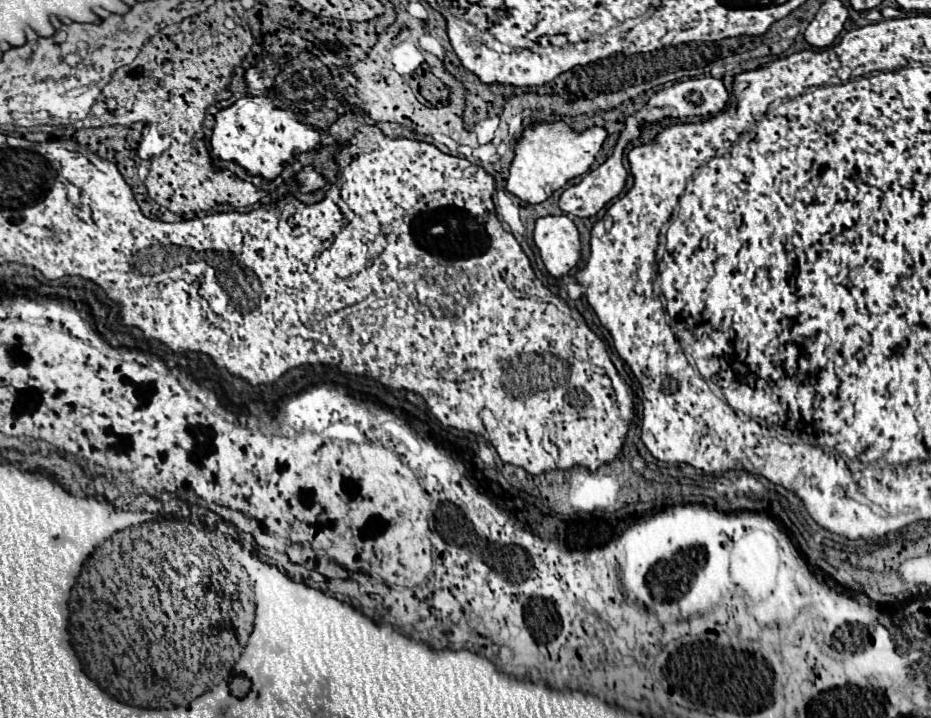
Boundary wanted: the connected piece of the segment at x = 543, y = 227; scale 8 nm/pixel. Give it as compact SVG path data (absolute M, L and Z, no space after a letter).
M567 215L537 219L533 239L545 269L555 279L565 277L581 261L579 233Z

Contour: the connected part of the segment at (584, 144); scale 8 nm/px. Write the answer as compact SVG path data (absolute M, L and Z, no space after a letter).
M563 121L527 127L523 131L521 141L515 147L515 159L511 163L507 191L531 205L543 203L567 181L585 175L591 169L595 161L595 153L601 149L605 137L607 131L603 127L591 127L583 133L575 133Z

